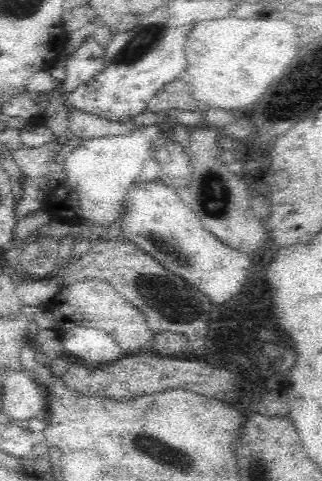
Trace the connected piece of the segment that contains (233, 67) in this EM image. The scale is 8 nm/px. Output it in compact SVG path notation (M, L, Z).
M226 17L222 20L206 20L198 22L194 30L190 32L186 42L186 58L188 64L186 72L180 78L186 80L194 101L200 100L205 108L216 108L221 110L240 110L250 104L254 104L268 86L278 80L286 66L294 60L298 54L298 36L290 22L286 20L274 20L274 18L232 18Z

